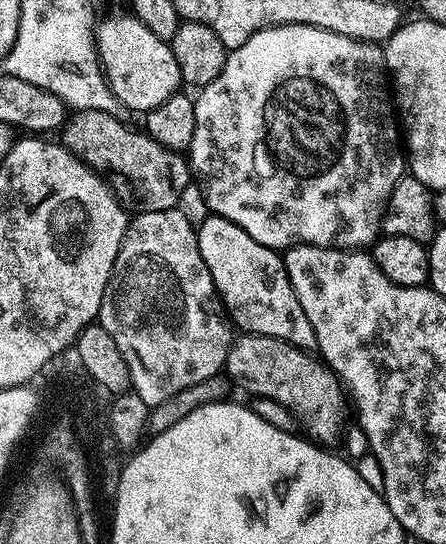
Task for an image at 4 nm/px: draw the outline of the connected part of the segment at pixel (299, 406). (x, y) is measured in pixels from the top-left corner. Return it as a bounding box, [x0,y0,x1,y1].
[223,333,347,448]

